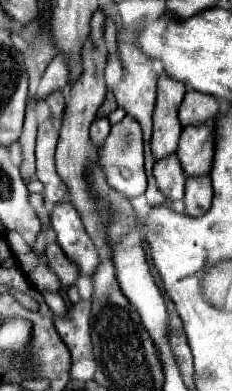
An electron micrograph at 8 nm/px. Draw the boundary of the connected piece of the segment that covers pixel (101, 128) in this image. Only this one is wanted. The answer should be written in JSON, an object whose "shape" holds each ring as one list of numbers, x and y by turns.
{"shape":[[94,118,92,126,90,126,90,138,92,138,92,142,100,148,108,134,110,134,110,122,108,122,108,118]]}

